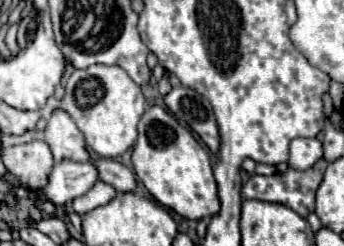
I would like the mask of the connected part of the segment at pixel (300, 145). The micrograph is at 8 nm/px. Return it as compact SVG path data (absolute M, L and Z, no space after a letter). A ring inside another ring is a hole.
M294 139L290 143L288 165L294 169L310 169L322 159L322 143L318 139Z

